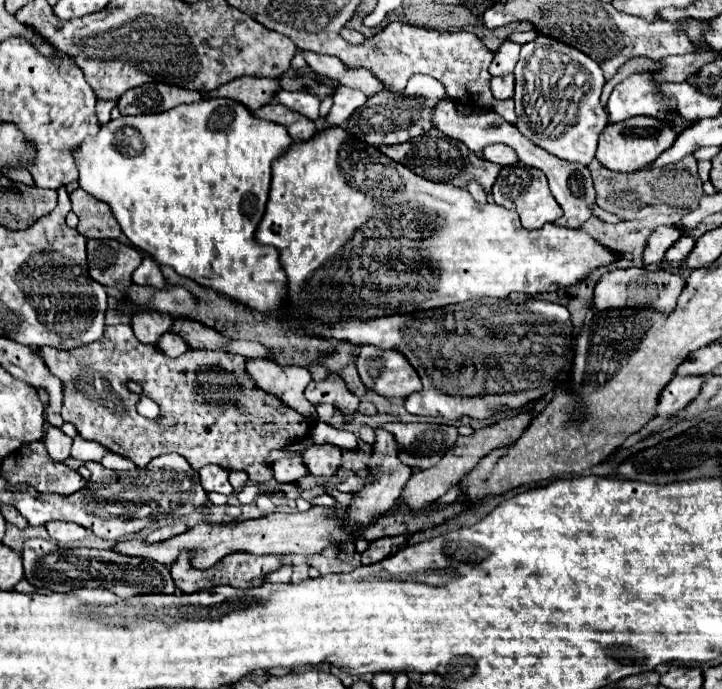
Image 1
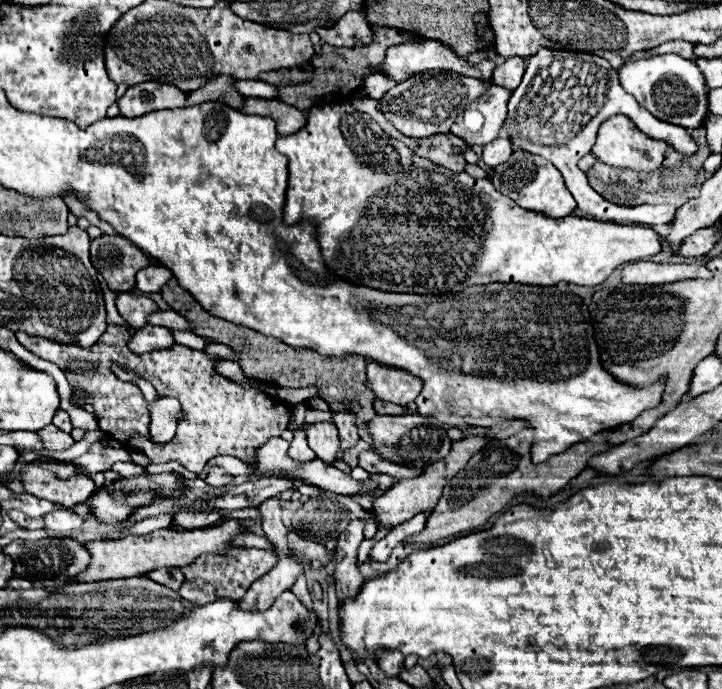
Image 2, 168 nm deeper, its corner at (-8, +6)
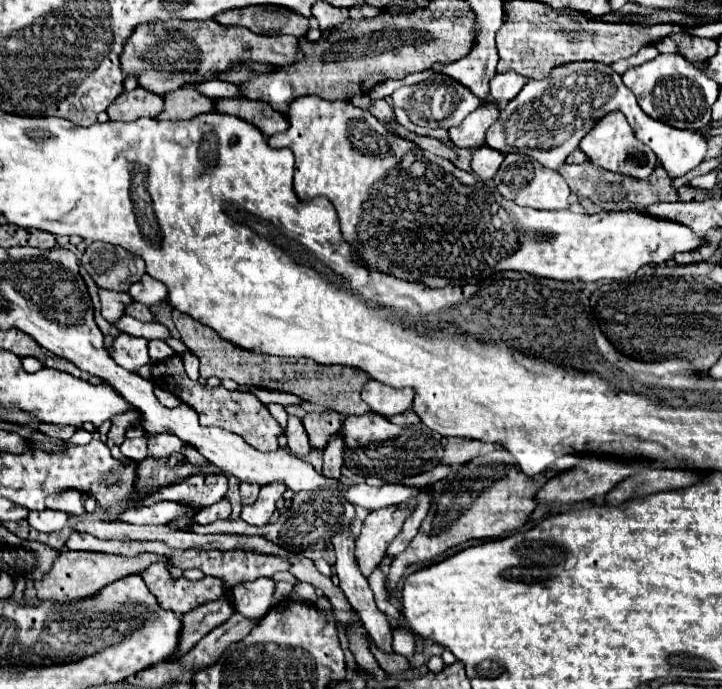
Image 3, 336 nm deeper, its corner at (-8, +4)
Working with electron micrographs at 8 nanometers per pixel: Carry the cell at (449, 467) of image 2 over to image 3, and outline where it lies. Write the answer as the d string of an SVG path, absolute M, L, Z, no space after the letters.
M412 499L412 503L404 503L404 507L376 509L364 519L362 533L356 539L356 559L364 575L370 575L384 559L390 541L400 533L400 527L412 513L414 505L416 499Z

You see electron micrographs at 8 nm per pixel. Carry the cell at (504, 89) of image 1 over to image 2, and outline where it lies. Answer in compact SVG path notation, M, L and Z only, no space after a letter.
M492 85L492 89L488 89L480 101L474 101L464 113L460 113L460 117L456 117L450 131L470 147L494 141L500 133L500 125L504 123L510 93L510 89Z

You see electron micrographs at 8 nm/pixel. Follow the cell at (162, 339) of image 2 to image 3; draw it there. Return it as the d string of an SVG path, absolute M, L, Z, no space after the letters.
M122 333L122 335L116 337L110 355L124 369L138 371L142 365L150 363L148 339L144 339L144 337L132 337L128 333Z

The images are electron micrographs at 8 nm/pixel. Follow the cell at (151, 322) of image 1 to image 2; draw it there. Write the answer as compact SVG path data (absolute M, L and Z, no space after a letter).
M120 293L116 297L116 309L120 317L132 327L140 329L146 323L148 313L156 311L156 303L146 297L146 295L136 295L136 293Z

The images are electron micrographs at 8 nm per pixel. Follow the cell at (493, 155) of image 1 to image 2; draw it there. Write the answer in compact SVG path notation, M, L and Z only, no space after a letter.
M500 137L500 139L484 145L482 161L484 161L490 169L494 169L494 167L498 167L500 163L508 161L510 155L512 155L512 143L510 143L508 139L502 139L502 137Z

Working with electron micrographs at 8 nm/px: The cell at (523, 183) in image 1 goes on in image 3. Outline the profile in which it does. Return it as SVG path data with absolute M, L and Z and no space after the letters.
M508 153L494 177L494 183L496 183L496 189L506 199L510 199L518 205L526 205L532 209L550 209L550 211L568 209L568 205L570 205L570 187L564 181L564 177L558 171L542 167L540 163L536 163L536 159L526 157L526 155Z

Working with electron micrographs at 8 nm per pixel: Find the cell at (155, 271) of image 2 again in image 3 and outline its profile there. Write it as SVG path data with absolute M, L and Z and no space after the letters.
M144 275L140 281L136 281L128 291L136 301L144 305L158 305L166 299L166 287L164 283L152 279L150 275Z

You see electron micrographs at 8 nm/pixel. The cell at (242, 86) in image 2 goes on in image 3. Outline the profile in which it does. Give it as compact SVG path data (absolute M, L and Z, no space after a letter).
M218 79L204 81L204 83L196 83L194 87L196 87L202 95L212 97L212 99L240 97L240 87L238 87L238 85L232 85L232 83L226 83L226 81L218 81Z

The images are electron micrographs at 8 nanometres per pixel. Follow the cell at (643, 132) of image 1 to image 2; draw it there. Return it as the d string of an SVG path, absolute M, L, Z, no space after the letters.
M612 115L608 117L600 129L598 129L598 137L596 143L592 147L592 153L606 165L612 167L624 167L624 169L634 169L634 171L646 171L652 173L656 171L662 161L664 161L664 151L668 145L664 145L664 141L650 141L650 137L644 137L644 133L640 133L636 129L636 125L632 125L632 121L624 115Z

